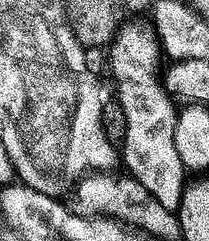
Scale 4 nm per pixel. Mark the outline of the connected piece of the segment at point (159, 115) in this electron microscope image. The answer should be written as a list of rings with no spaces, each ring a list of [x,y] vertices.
[[[137,23],[122,24],[109,49],[109,69],[115,77],[117,100],[127,117],[127,137],[121,155],[124,168],[126,165],[125,169],[132,178],[139,181],[167,210],[175,213],[181,207],[187,172],[175,148],[179,111],[160,76],[156,76],[161,59],[162,47],[155,31]]]

